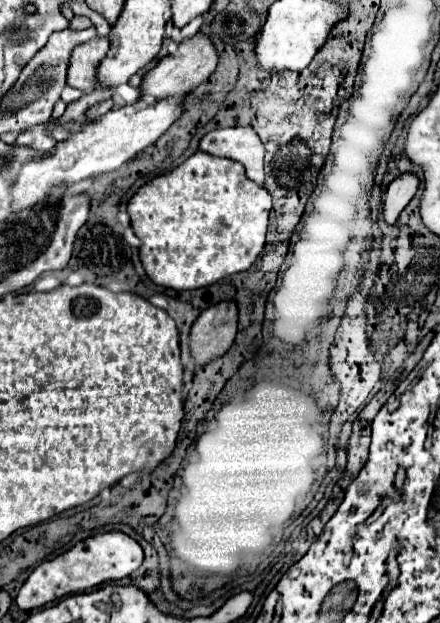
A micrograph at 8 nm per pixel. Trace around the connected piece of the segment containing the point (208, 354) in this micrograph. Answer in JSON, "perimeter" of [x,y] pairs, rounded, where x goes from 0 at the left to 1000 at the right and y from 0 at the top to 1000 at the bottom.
{"perimeter":[[[509,482],[468,494],[436,523],[432,568],[450,584],[505,571],[536,543],[541,494],[536,485]]]}

